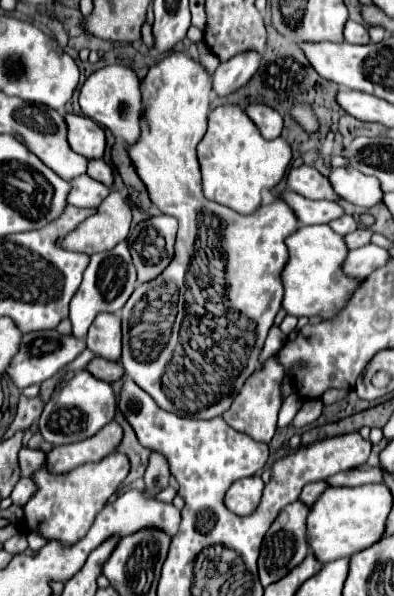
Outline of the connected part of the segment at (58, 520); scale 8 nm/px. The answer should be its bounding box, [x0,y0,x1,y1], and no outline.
[17,452,129,546]

